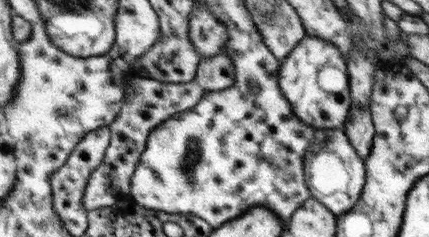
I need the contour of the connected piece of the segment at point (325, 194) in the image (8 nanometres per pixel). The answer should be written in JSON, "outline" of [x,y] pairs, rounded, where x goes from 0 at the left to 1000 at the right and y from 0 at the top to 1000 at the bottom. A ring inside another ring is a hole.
{"outline":[[[751,544],[713,650],[713,743],[727,831],[795,911],[828,873],[851,785],[851,688],[795,544]]]}

